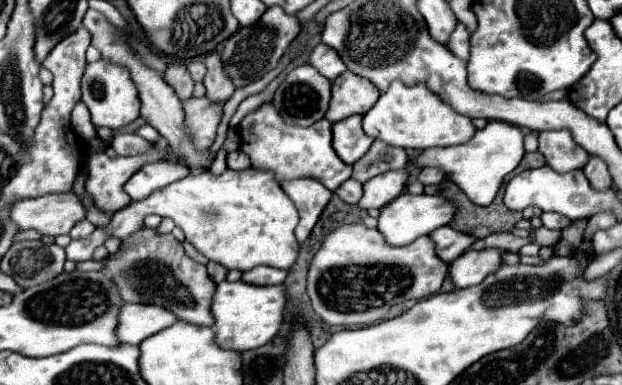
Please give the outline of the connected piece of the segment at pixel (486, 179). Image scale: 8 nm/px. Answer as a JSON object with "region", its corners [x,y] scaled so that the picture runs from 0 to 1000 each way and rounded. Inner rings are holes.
{"region":[[[786,314],[777,335],[764,340],[757,366],[751,366],[744,377],[683,387],[680,397],[674,397],[664,413],[664,423],[677,439],[686,429],[699,429],[699,434],[712,439],[715,460],[725,465],[728,475],[735,475],[764,532],[786,532],[796,517],[796,506],[809,475],[809,460],[834,429],[841,397],[844,397],[841,345],[834,340],[834,330],[812,319],[812,314]]]}

